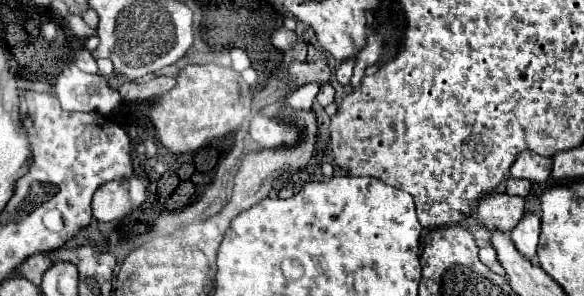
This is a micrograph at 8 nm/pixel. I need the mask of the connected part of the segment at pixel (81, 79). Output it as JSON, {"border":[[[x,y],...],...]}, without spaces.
{"border":[[[74,64],[58,76],[54,92],[62,108],[70,112],[96,112],[108,118],[122,106],[120,94],[108,86],[104,76],[86,74]]]}

